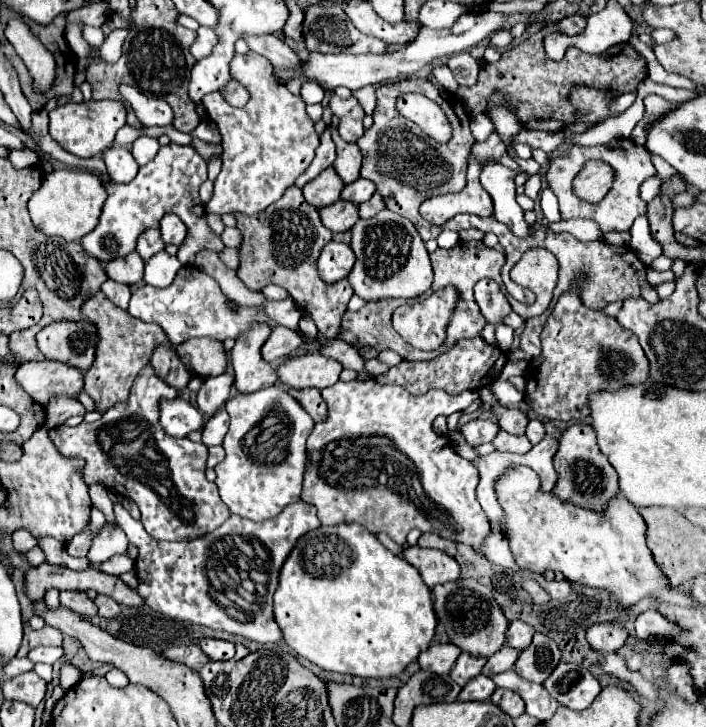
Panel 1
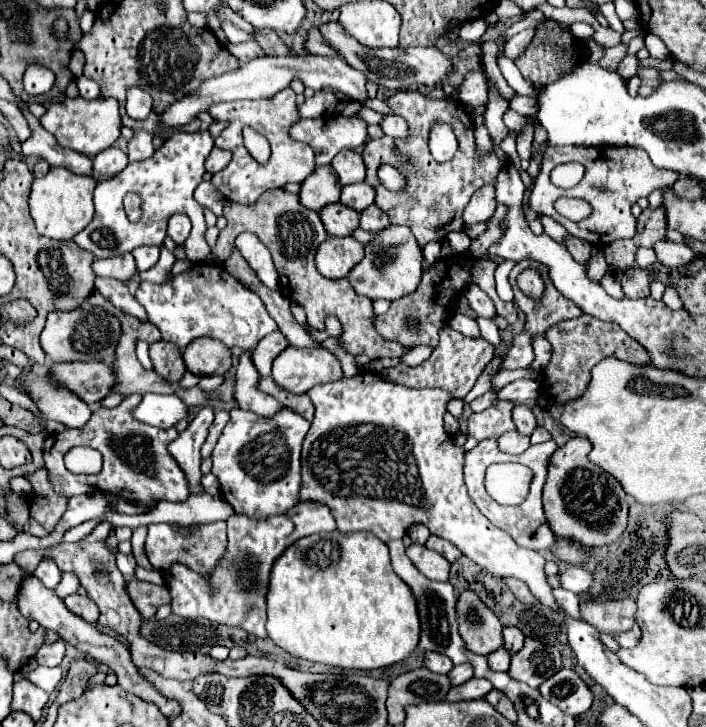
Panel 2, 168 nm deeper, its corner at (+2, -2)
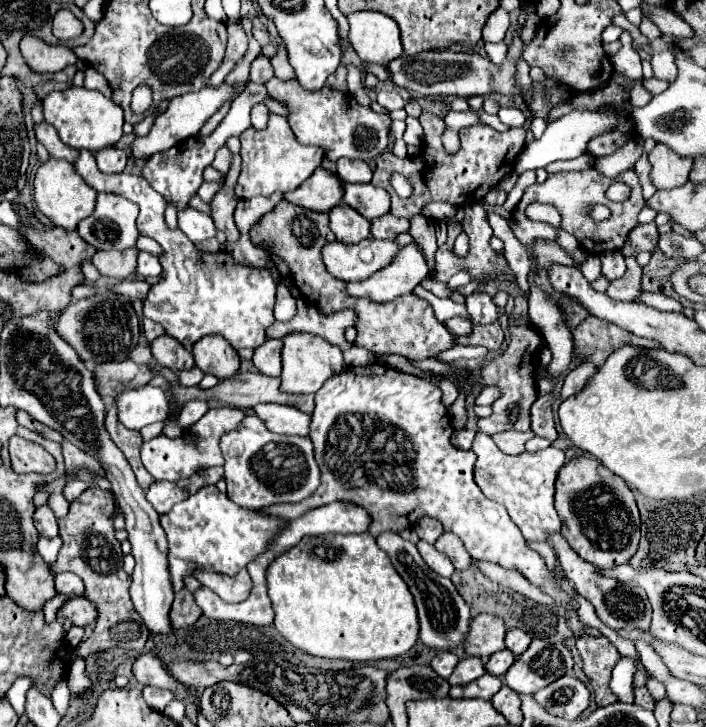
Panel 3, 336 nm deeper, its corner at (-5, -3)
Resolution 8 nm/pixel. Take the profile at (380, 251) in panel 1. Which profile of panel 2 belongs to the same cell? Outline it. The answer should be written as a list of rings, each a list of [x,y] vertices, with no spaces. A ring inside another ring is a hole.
[[[389,225],[375,233],[373,241],[365,245],[363,259],[349,271],[347,279],[351,287],[369,299],[387,299],[395,301],[401,299],[417,289],[423,275],[423,255],[417,239],[405,225]]]

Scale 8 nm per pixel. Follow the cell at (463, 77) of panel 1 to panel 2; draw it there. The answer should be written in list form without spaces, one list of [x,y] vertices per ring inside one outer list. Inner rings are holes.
[[[481,69],[469,71],[457,89],[457,99],[467,107],[479,107],[487,101],[487,83]]]

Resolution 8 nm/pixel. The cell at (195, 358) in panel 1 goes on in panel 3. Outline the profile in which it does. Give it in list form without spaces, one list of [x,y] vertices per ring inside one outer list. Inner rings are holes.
[[[204,336],[194,344],[196,366],[204,374],[212,374],[220,380],[232,378],[240,368],[238,352],[222,336]]]

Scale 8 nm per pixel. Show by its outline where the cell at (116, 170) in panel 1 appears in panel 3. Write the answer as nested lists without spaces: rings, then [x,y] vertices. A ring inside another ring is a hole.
[[[112,146],[112,148],[104,148],[100,152],[96,152],[96,162],[98,162],[98,168],[100,172],[104,174],[116,174],[116,172],[124,172],[126,168],[126,152]]]

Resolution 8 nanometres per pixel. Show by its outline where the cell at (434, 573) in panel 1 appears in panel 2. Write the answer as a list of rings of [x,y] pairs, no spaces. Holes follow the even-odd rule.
[[[409,545],[407,557],[427,579],[431,579],[431,581],[447,581],[449,579],[451,565],[437,551],[427,549],[425,545]]]

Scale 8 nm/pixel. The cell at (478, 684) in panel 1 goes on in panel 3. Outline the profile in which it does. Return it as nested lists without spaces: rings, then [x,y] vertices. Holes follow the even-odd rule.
[[[486,672],[484,676],[480,676],[472,684],[452,686],[450,688],[450,698],[482,698],[482,700],[490,700],[500,688],[502,688],[500,678]]]

